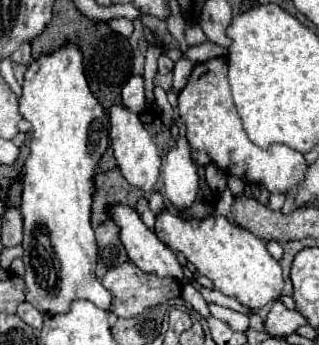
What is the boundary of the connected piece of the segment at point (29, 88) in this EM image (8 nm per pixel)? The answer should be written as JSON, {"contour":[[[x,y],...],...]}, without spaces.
{"contour":[[[65,46],[53,54],[41,56],[25,72],[23,96],[19,98],[19,110],[33,126],[31,154],[25,162],[23,176],[23,262],[25,262],[25,300],[39,312],[55,316],[69,312],[71,302],[89,300],[101,310],[111,308],[113,294],[97,280],[97,242],[91,228],[91,204],[95,194],[95,172],[101,156],[109,146],[109,118],[97,98],[91,94],[85,74],[81,52],[73,46]]]}

